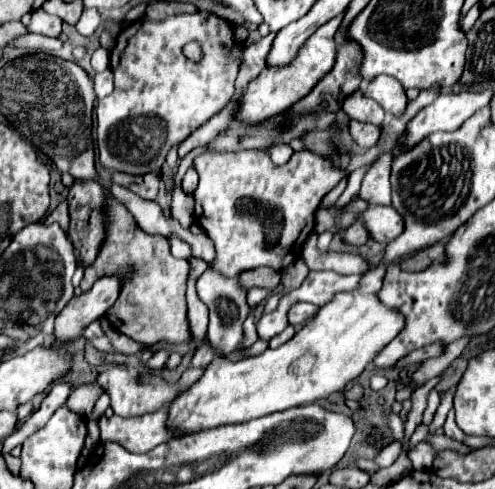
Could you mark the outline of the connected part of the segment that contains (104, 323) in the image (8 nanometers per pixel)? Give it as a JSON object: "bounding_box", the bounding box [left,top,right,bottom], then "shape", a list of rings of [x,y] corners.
{"bounding_box":[100,318,146,354],"shape":[[[100,318],[100,326],[102,326],[104,334],[110,338],[110,344],[112,344],[112,348],[114,348],[116,352],[132,352],[132,354],[136,354],[136,352],[146,350],[146,346],[134,344],[134,342],[128,340],[122,332],[118,332],[116,328],[112,328],[110,322],[108,322],[108,318]]]}

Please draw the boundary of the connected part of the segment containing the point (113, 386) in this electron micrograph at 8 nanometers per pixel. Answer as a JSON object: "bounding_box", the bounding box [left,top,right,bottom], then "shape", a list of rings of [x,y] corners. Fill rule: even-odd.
{"bounding_box":[96,366,204,418],"shape":[[[114,366],[114,368],[108,368],[106,372],[102,372],[96,382],[110,396],[110,408],[114,410],[114,414],[122,416],[122,418],[130,418],[130,416],[142,416],[142,414],[148,414],[152,410],[158,410],[164,402],[170,402],[172,398],[176,398],[180,391],[188,389],[197,382],[203,373],[204,369],[189,367],[183,373],[182,377],[172,384],[168,384],[166,380],[162,380],[160,374],[152,374],[152,378],[148,378],[146,382],[140,382],[138,376],[134,376],[130,370]]]}

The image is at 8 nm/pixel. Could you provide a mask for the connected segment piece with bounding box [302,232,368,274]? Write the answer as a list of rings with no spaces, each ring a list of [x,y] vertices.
[[[316,232],[310,234],[302,250],[302,258],[310,270],[332,270],[338,274],[364,274],[368,270],[368,264],[360,256],[346,254],[346,252],[320,254],[316,250],[316,240],[318,240],[318,234]]]

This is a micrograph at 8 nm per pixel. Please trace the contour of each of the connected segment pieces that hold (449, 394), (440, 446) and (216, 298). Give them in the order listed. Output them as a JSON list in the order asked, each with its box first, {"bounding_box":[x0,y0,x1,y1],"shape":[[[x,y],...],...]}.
[{"bounding_box":[428,385,456,436],"shape":[[[456,385],[441,395],[441,402],[436,411],[432,423],[429,425],[428,434],[434,436],[434,432],[441,428],[445,422],[448,412],[453,408],[453,398]]]},{"bounding_box":[430,436,472,454],"shape":[[[434,436],[434,438],[430,440],[430,444],[432,444],[432,448],[434,448],[436,452],[438,452],[438,450],[456,450],[456,452],[460,452],[460,454],[472,452],[468,446],[456,442],[456,440],[450,440],[448,436]]]},{"bounding_box":[196,268,248,354],"shape":[[[208,268],[196,282],[198,298],[208,306],[210,310],[210,328],[206,338],[220,348],[224,354],[230,354],[238,350],[242,342],[242,322],[248,316],[248,304],[246,304],[246,290],[240,286],[238,278],[228,278],[212,268]]]}]

